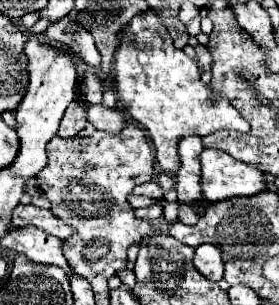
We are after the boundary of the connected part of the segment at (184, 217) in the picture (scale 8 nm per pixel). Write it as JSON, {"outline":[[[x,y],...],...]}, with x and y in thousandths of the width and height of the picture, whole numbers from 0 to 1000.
{"outline":[[[649,669],[649,682],[642,682],[642,728],[685,741],[685,734],[699,734],[706,721],[713,721],[706,682],[685,675],[685,669]]]}

